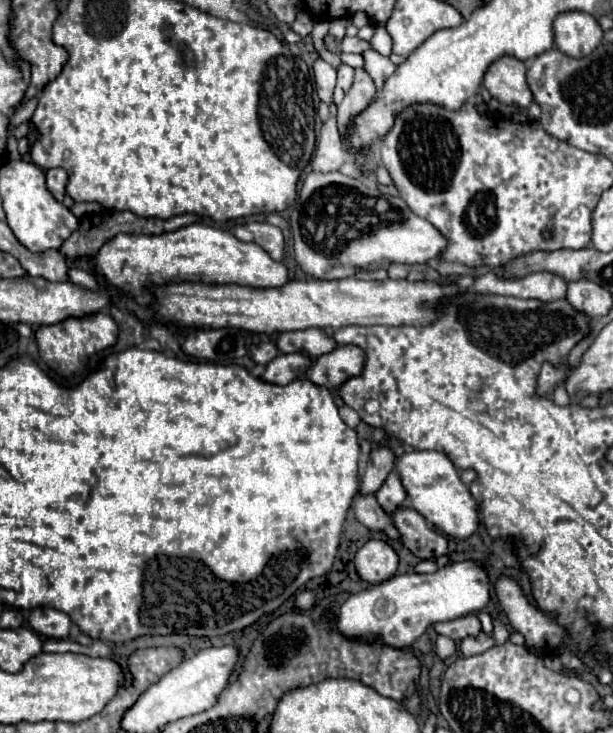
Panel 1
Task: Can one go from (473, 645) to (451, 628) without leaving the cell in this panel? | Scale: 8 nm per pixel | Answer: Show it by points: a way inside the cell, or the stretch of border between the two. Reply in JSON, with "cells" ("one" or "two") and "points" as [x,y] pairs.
{"cells":"two","points":[[459,644],[461,643],[461,640],[464,640],[469,636],[476,636],[482,633]]}

